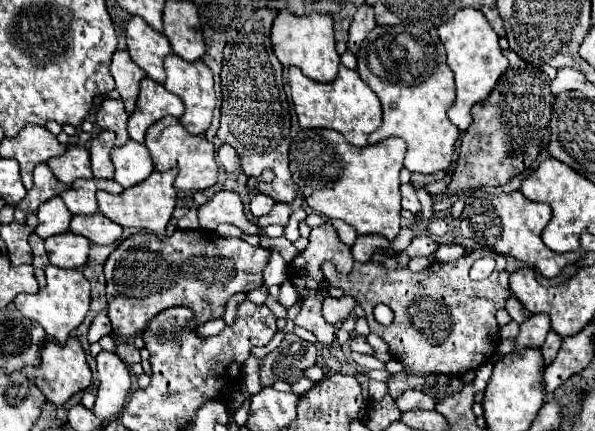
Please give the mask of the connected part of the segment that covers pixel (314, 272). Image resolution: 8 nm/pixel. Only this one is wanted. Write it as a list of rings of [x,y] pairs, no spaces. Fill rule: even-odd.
[[[330,222],[312,228],[312,234],[308,238],[308,246],[298,256],[298,264],[300,266],[296,266],[296,258],[294,258],[294,262],[290,262],[290,280],[298,288],[298,294],[302,298],[302,310],[296,316],[294,324],[296,326],[302,326],[302,328],[306,328],[310,332],[314,332],[316,338],[318,338],[318,342],[326,346],[326,344],[330,344],[334,340],[334,326],[328,324],[324,320],[324,316],[322,316],[322,300],[326,298],[326,292],[324,292],[326,282],[324,282],[324,276],[322,276],[320,266],[324,262],[332,262],[336,266],[336,270],[338,272],[344,272],[344,274],[348,274],[352,270],[352,264],[354,264],[354,258],[350,254],[350,248],[338,238],[338,234],[336,234],[336,230],[334,230],[334,226]]]

